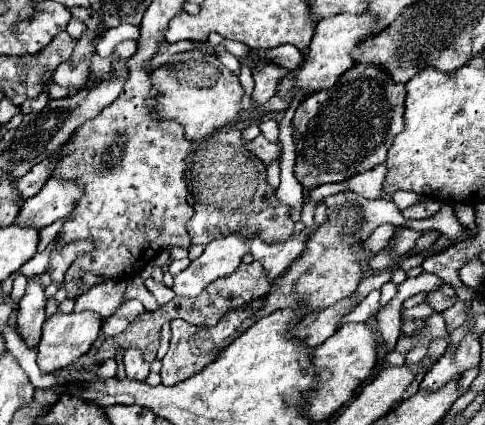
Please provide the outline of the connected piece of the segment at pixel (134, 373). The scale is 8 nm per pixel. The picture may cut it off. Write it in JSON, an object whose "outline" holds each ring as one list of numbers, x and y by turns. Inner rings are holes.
{"outline":[[139,349,125,351,123,365,125,365,125,371,127,371,127,377,129,379,145,381,147,375,149,375,149,363,145,363,145,359,143,359,143,355,141,355]]}

